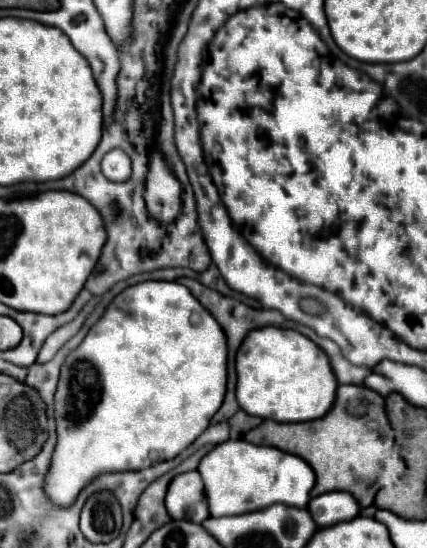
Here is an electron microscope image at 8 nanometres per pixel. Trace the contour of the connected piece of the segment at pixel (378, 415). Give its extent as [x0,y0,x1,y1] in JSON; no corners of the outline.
[244,385,400,507]

